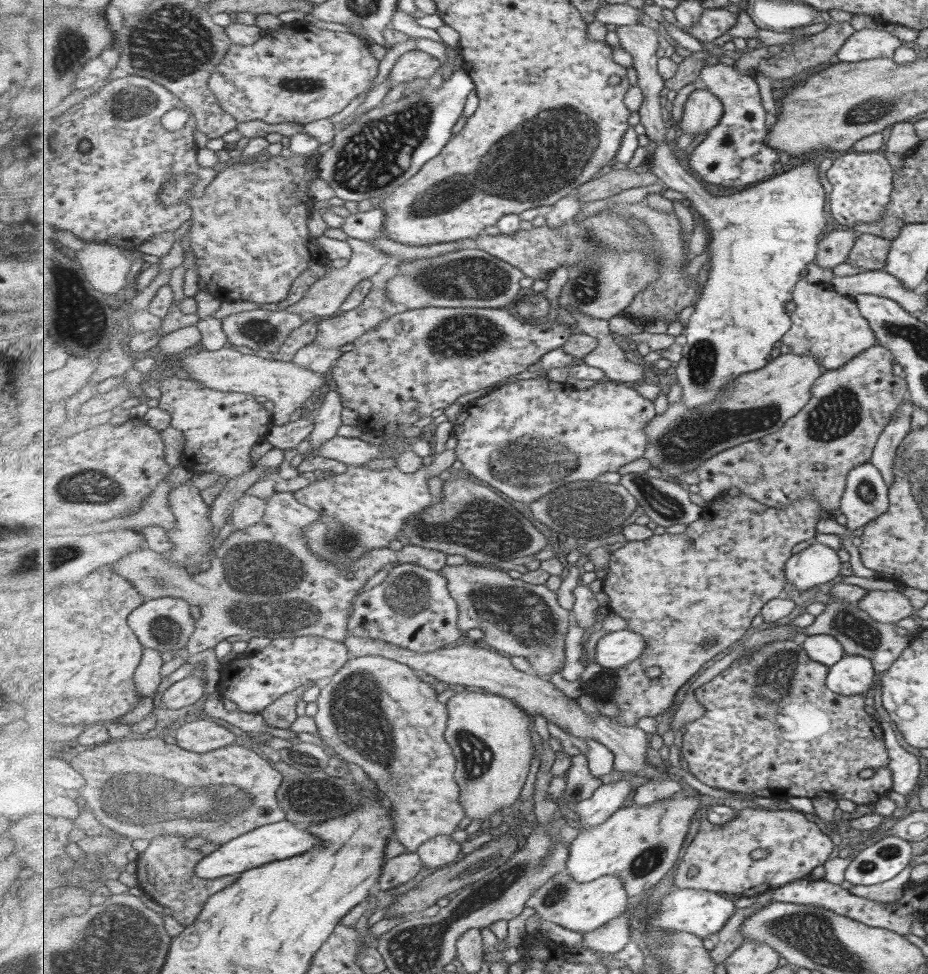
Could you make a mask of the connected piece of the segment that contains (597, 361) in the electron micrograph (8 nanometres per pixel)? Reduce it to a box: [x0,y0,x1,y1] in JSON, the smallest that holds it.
[585,332,648,384]

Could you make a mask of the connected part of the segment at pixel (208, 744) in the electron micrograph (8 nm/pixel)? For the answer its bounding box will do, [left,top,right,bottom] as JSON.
[173,719,240,753]

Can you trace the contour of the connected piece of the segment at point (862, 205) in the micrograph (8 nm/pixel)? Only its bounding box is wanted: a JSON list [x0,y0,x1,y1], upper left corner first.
[826,150,893,230]

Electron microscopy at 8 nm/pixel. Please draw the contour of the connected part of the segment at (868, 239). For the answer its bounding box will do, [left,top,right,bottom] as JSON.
[845,234,891,271]

